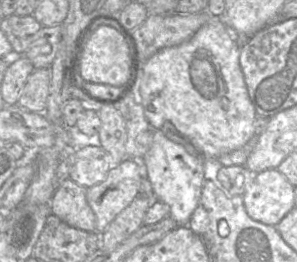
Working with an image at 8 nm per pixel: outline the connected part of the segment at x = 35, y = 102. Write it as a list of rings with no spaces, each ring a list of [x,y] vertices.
[[[50,68],[35,69],[28,77],[18,105],[30,112],[43,113],[46,108],[50,85]]]

